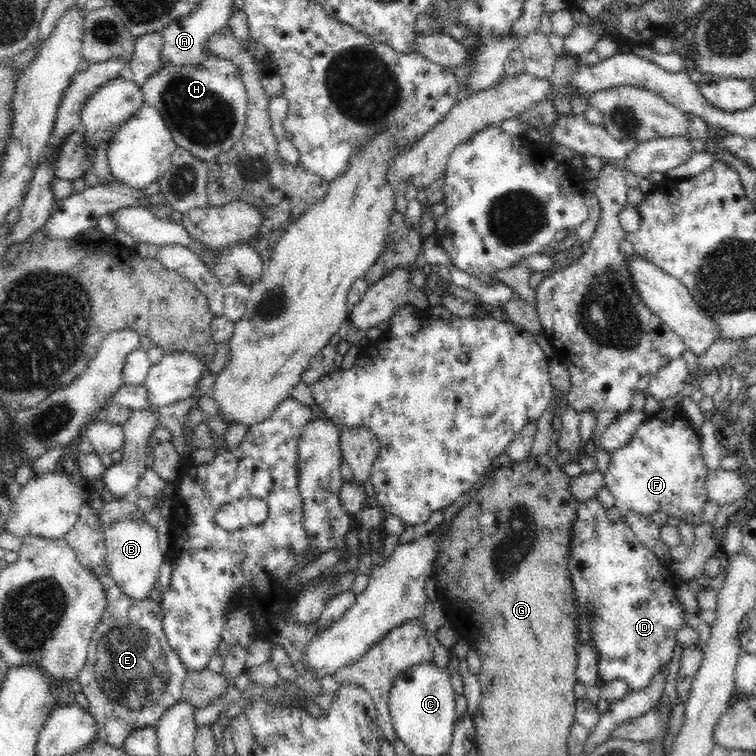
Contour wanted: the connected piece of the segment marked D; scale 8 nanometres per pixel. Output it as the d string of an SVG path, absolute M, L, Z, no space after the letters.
M596 497L579 501L572 527L568 572L582 610L577 633L579 642L589 638L597 650L603 681L624 680L632 692L642 692L670 661L676 632L685 624L683 608L668 582L670 568L640 543L629 524L609 520L606 509Z

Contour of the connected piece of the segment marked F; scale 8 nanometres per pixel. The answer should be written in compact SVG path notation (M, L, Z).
M664 405L659 412L640 424L624 446L610 453L609 465L605 472L605 486L612 493L613 502L621 512L630 510L649 517L653 512L662 511L680 522L698 526L702 523L701 514L708 502L704 482L710 472L700 453L698 430L690 425L686 417L679 411Z

